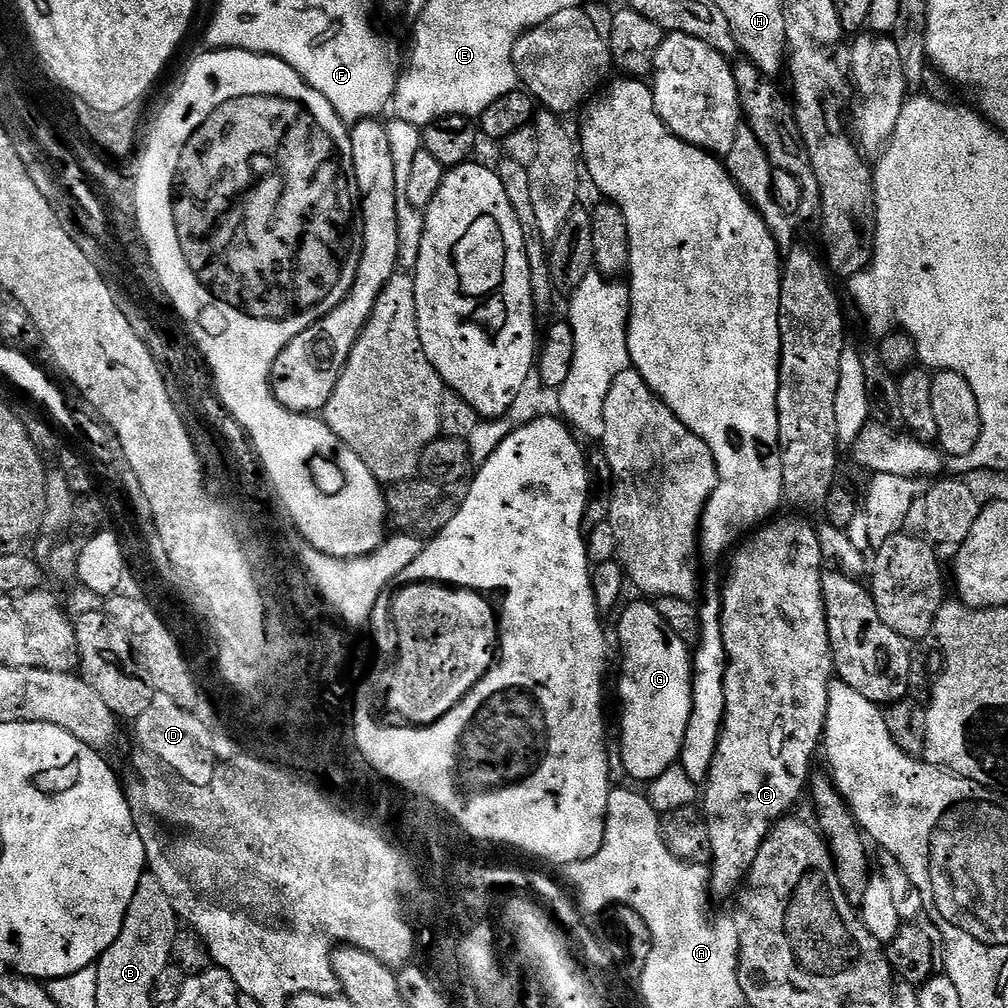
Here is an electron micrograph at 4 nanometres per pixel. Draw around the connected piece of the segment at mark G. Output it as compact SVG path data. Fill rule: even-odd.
M640 598L637 604L630 605L629 608L621 614L620 644L624 647L624 665L620 668L620 700L624 703L624 717L620 720L620 732L624 735L624 768L634 779L647 782L654 778L658 778L658 774L664 773L671 764L677 763L680 759L680 751L684 745L686 728L690 722L690 714L692 713L693 653L690 651L689 645L685 644L682 638L678 638L678 634L674 634L674 630L665 622L662 618L662 614L658 614L655 603L649 602L644 598Z

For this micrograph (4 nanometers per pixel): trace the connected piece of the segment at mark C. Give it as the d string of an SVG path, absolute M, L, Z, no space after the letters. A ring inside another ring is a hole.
M776 518L765 523L735 549L736 569L729 574L728 585L725 586L724 592L722 591L720 621L724 626L724 645L728 651L728 665L724 679L726 682L726 714L724 715L724 728L720 731L720 745L714 754L714 762L708 771L706 787L702 792L704 820L710 826L710 846L712 847L710 892L713 897L728 896L732 891L735 893L745 883L748 872L754 866L754 858L758 858L758 850L762 850L762 842L768 837L770 829L795 809L792 807L799 802L803 792L805 795L810 784L810 773L813 771L811 770L812 759L815 758L816 752L818 756L818 749L824 738L824 723L828 713L828 686L834 679L832 647L828 633L828 619L824 613L824 591L822 590L824 581L822 569L825 567L823 564L826 564L826 557L820 548L820 534L815 527L811 528L804 520L780 519Z

